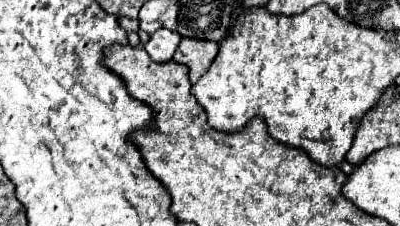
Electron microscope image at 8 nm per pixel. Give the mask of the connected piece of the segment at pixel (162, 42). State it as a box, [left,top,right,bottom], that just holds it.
[145,29,181,63]

